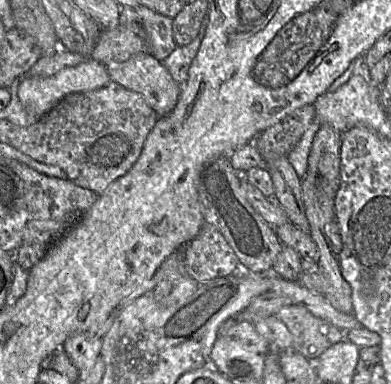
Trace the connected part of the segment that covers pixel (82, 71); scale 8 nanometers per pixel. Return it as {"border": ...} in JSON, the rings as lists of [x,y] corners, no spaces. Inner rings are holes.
{"border":[[[91,58],[79,65],[60,70],[51,76],[34,76],[23,80],[18,88],[18,97],[28,115],[40,119],[65,96],[93,91],[110,82],[107,67]]]}

